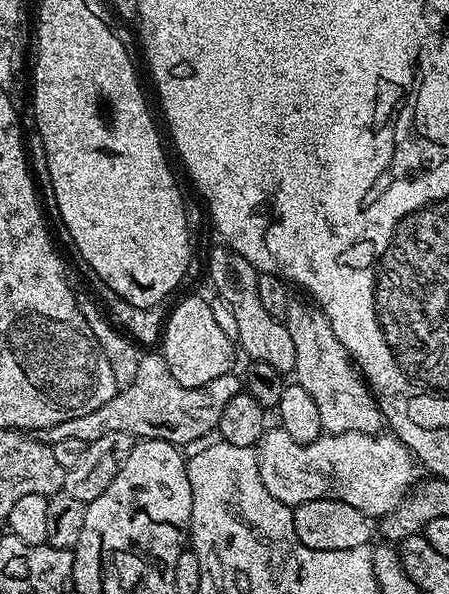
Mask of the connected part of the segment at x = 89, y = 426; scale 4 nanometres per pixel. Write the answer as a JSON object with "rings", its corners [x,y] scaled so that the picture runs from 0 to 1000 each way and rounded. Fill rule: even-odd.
{"rings":[[[359,591],[327,593],[334,594],[312,598],[312,616],[303,621],[303,636],[294,641],[294,650],[263,655],[249,670],[241,670],[241,677],[232,677],[232,684],[223,684],[223,690],[205,690],[205,697],[187,697],[187,704],[160,704],[151,710],[134,710],[134,717],[100,722],[100,746],[116,751],[143,737],[178,737],[198,744],[214,737],[232,737],[232,731],[274,727],[301,737],[363,741],[390,751],[408,751],[405,747],[423,747],[465,727],[474,729],[490,710],[490,697],[499,697],[499,684],[508,684],[508,675],[541,658],[541,641],[532,635],[528,640],[519,625],[508,625],[490,630],[490,636],[472,636],[472,643],[454,650],[401,650],[401,643],[383,636],[383,623],[374,623],[374,609],[361,601]]]}

